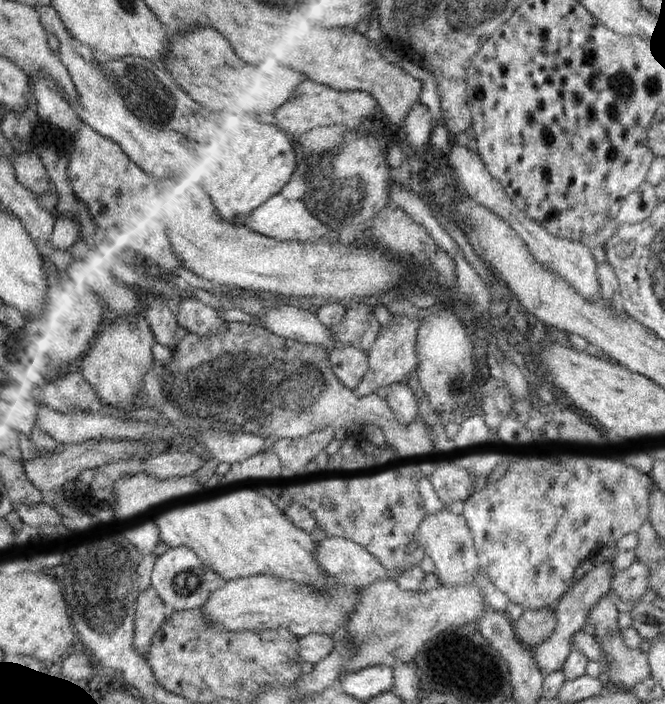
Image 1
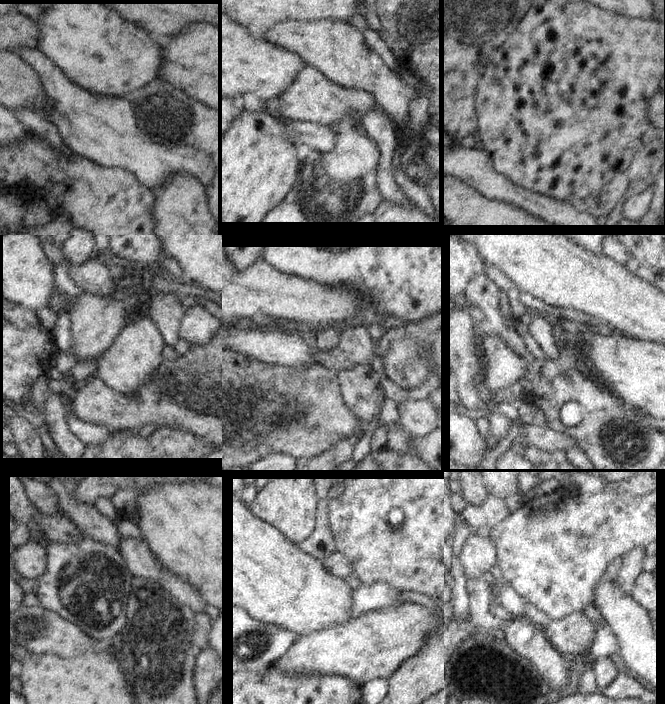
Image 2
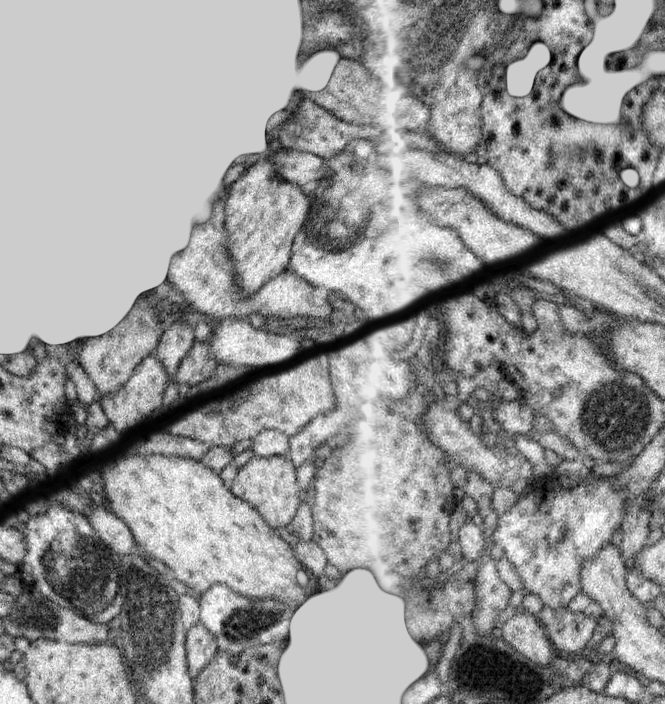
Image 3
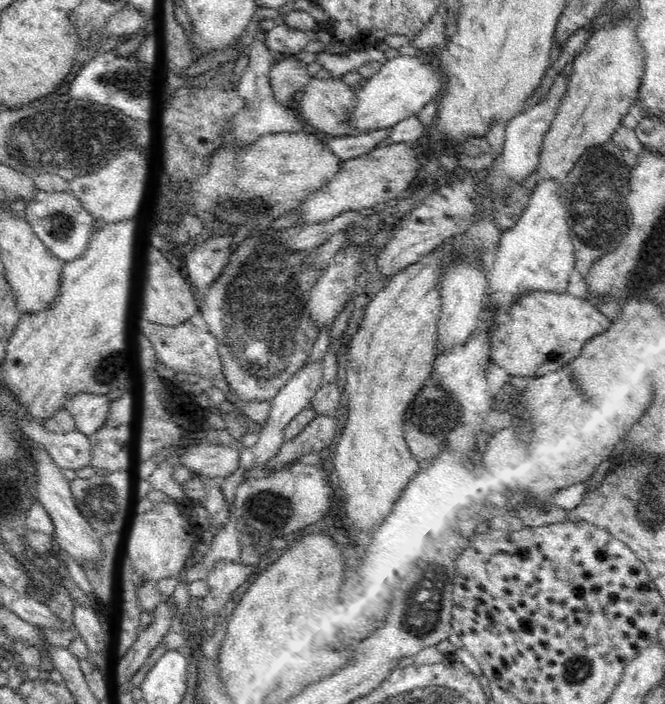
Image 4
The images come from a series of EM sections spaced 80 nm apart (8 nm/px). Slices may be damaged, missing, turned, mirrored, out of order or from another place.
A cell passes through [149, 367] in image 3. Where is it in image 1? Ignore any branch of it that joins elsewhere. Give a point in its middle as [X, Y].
[123, 352]

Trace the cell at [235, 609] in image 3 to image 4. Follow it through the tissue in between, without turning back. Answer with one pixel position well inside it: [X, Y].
[62, 224]

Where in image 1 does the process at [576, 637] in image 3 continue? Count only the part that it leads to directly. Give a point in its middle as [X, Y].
[534, 628]

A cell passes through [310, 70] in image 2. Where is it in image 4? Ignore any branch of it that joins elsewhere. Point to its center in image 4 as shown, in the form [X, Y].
[559, 409]

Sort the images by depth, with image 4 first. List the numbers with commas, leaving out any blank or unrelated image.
4, 1, 2, 3

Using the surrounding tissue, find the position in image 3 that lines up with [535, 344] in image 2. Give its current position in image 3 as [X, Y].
[519, 318]

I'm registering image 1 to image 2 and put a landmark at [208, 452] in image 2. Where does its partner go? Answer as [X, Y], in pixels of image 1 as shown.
[183, 452]

